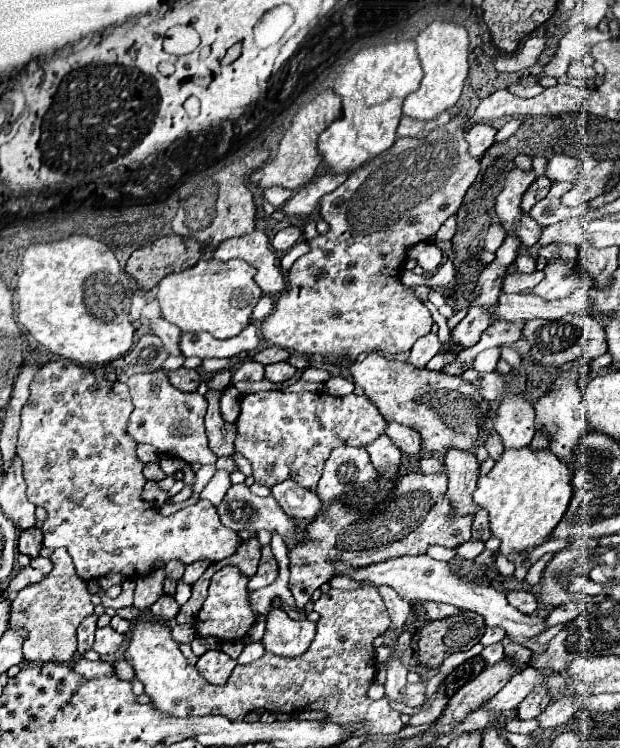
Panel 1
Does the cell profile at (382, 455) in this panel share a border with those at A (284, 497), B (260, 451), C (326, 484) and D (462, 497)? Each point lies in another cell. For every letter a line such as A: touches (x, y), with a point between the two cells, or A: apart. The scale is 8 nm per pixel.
A: apart
B: touches (375, 439)
C: touches (371, 461)
D: apart

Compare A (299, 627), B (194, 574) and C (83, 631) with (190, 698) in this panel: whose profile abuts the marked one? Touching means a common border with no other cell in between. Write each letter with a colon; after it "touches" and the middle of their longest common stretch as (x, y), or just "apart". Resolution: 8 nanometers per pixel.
A: touches (297, 655)
B: apart
C: apart

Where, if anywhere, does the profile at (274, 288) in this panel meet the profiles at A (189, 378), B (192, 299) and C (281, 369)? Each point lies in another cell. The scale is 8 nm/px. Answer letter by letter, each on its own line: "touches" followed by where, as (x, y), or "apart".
A: apart
B: touches (246, 263)
C: apart

